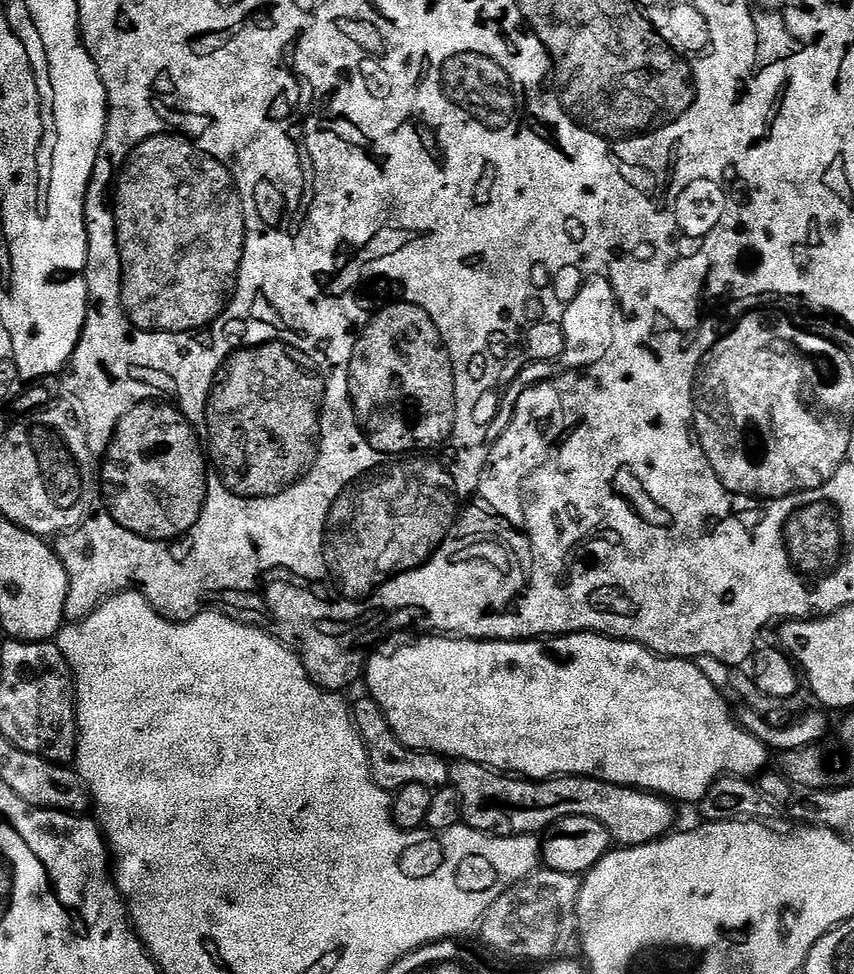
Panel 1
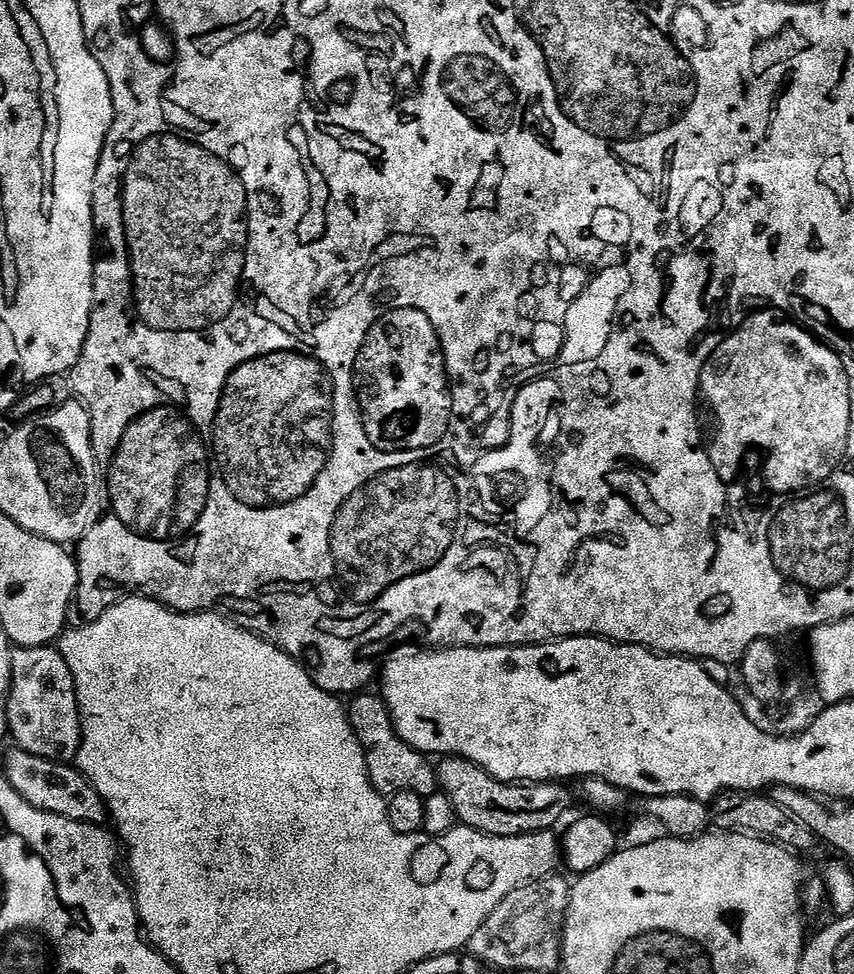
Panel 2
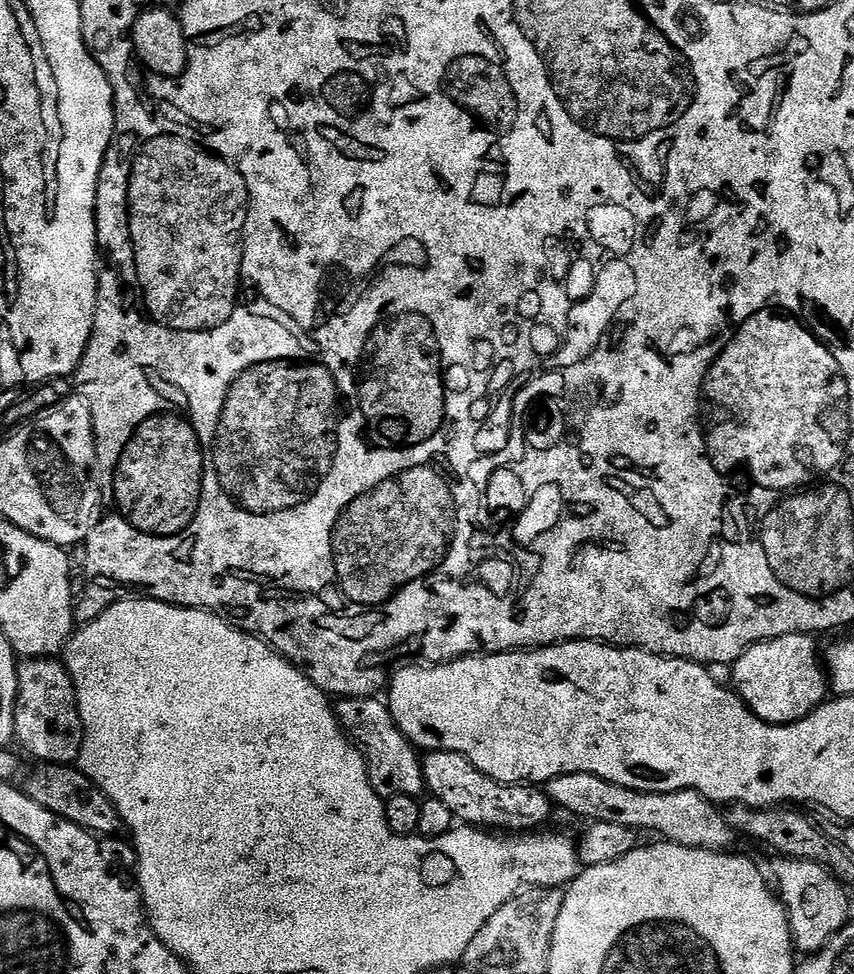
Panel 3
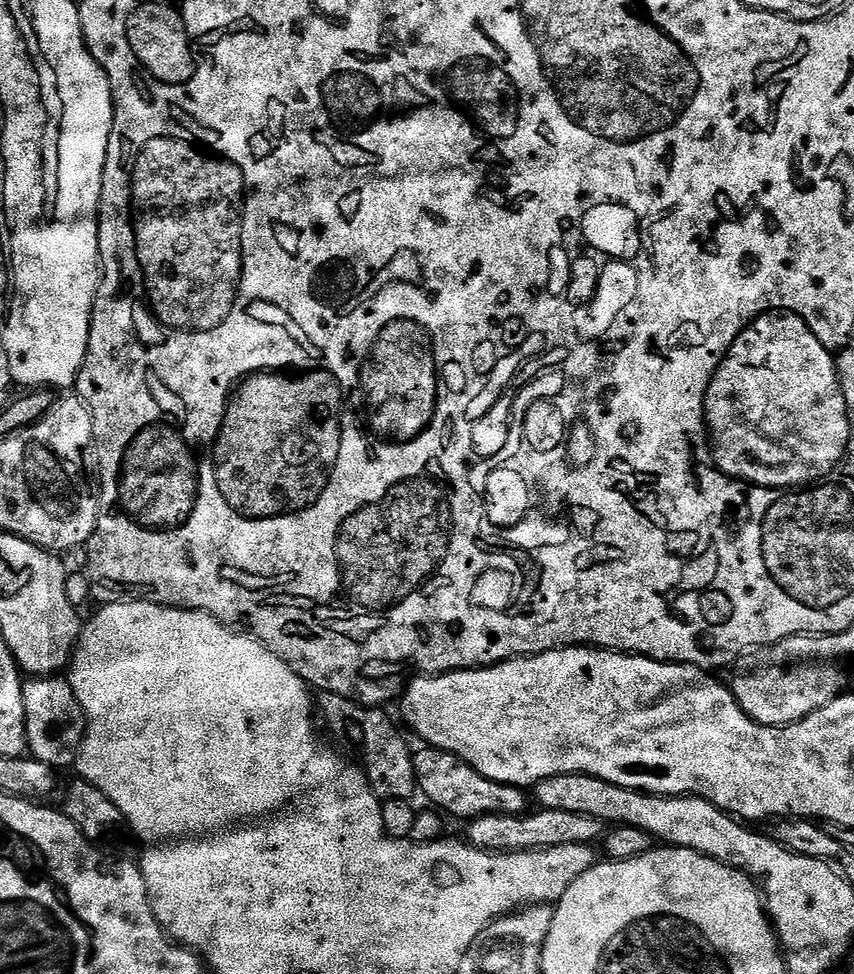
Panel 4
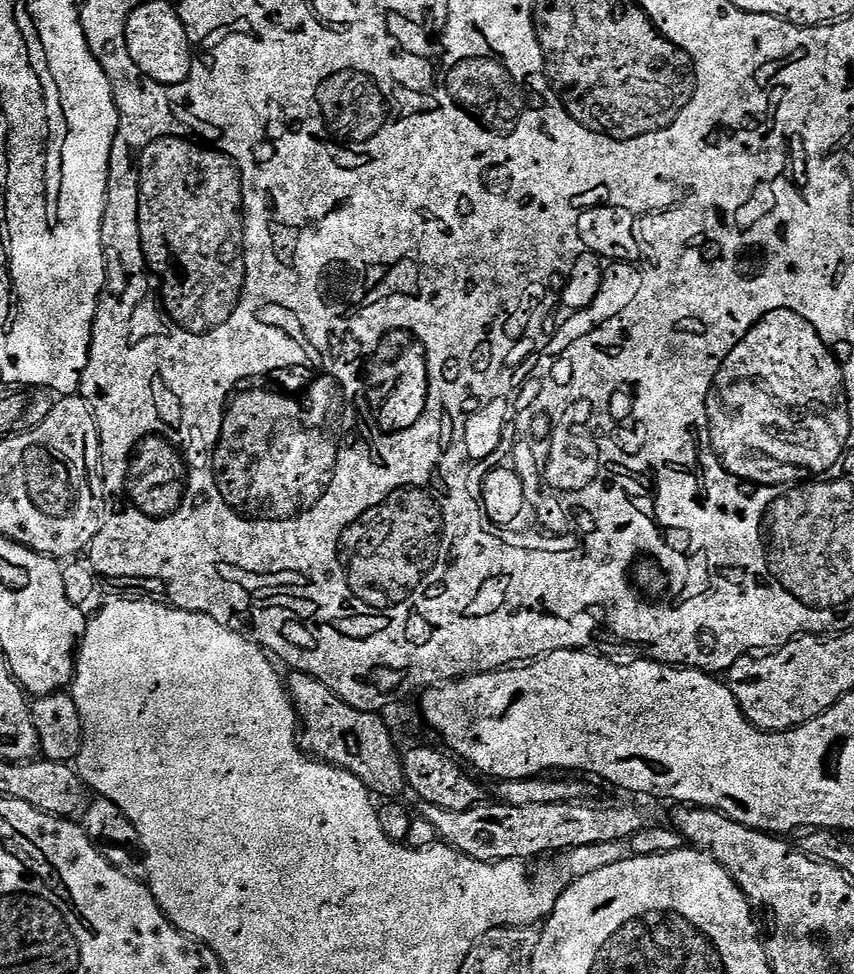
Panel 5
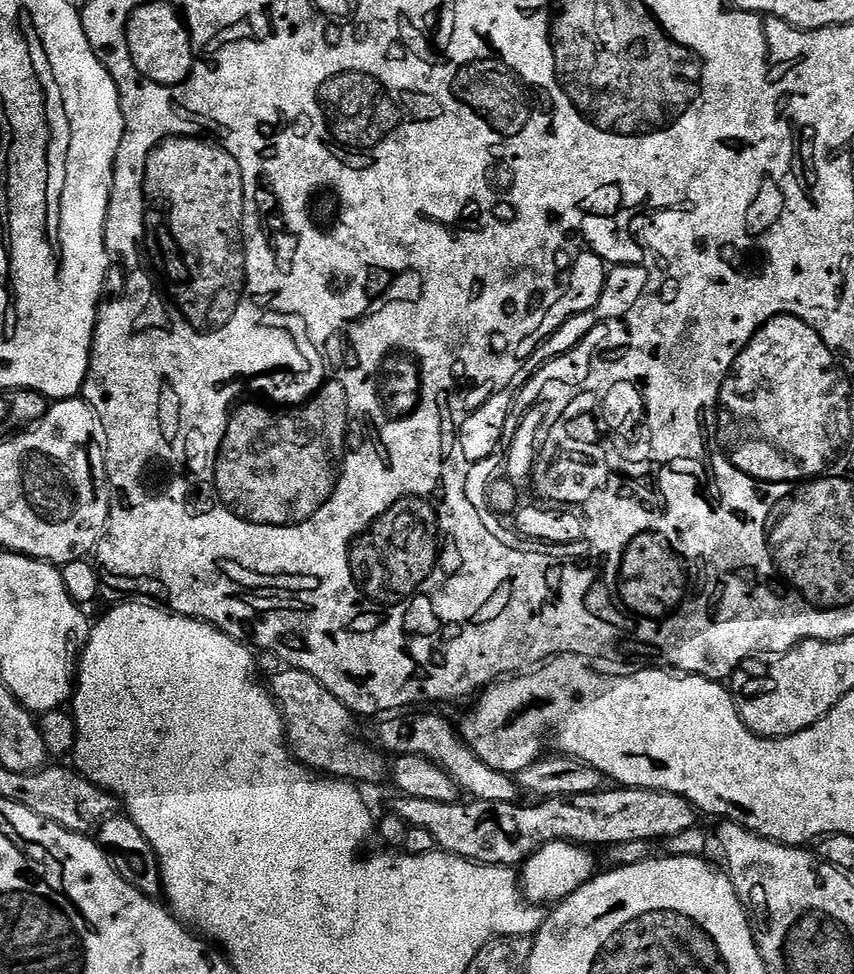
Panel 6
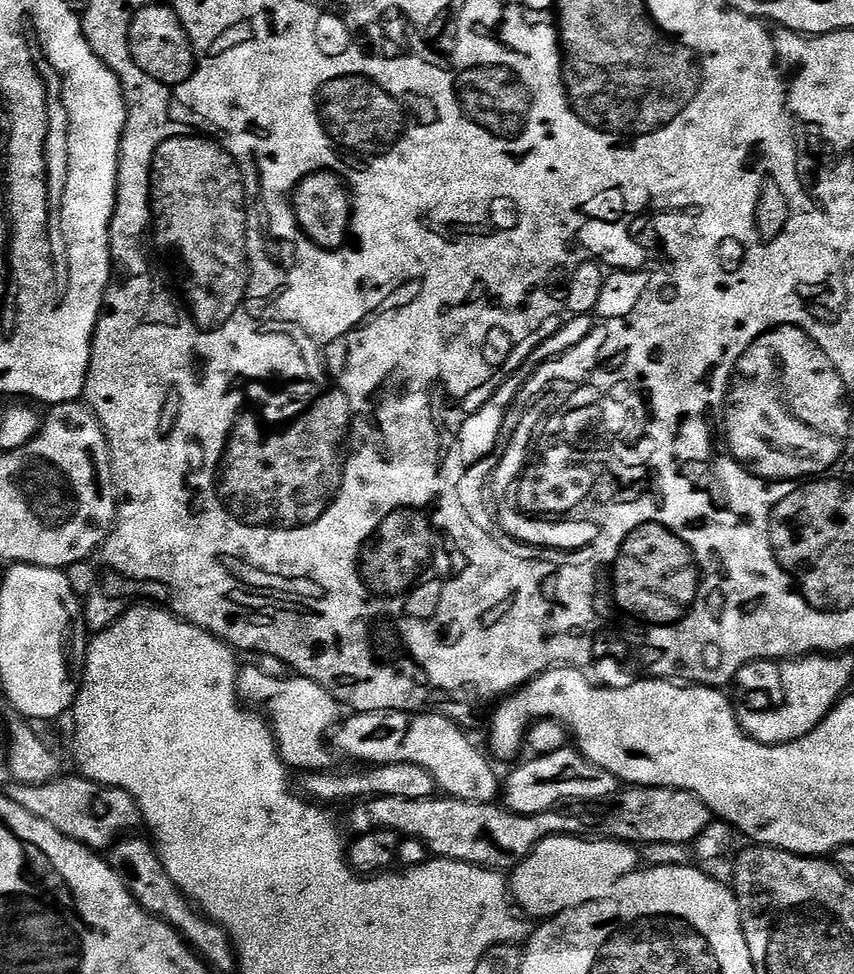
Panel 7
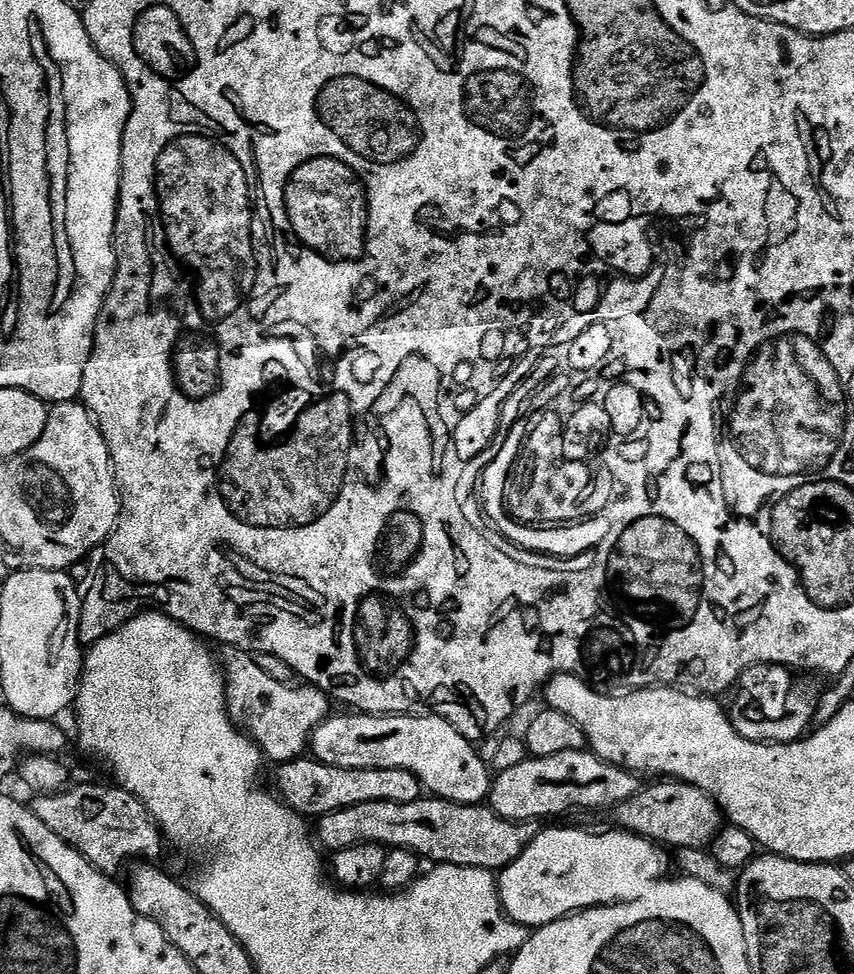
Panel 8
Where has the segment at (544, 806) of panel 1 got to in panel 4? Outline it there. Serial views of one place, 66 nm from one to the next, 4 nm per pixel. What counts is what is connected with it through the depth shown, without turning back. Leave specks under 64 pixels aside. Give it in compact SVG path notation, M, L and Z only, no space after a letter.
M420 746L415 749L412 757L414 762L414 778L419 795L425 796L429 800L433 809L439 810L441 813L447 814L449 817L457 816L463 822L471 822L478 819L479 816L489 816L490 814L504 814L506 816L522 816L529 811L530 796L523 788L515 788L509 784L499 784L490 778L486 778L482 774L478 774L478 770L474 770L464 760L459 760L454 754L443 752L437 748Z

